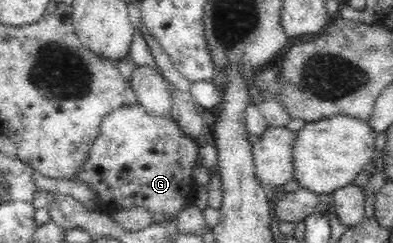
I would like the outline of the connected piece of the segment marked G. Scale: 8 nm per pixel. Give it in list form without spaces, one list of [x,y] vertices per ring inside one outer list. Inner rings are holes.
[[[139,101],[135,104],[125,104],[116,108],[103,117],[99,136],[91,144],[89,158],[83,164],[83,172],[74,180],[88,184],[95,194],[100,197],[100,209],[103,212],[114,212],[123,207],[133,205],[143,206],[155,217],[155,222],[165,219],[175,219],[186,199],[192,197],[195,183],[192,179],[191,169],[198,164],[198,150],[202,141],[191,140],[185,134],[173,115],[155,116],[149,113]]]

